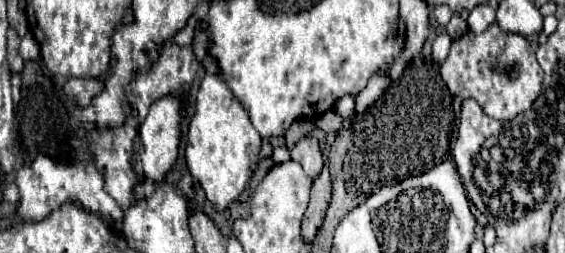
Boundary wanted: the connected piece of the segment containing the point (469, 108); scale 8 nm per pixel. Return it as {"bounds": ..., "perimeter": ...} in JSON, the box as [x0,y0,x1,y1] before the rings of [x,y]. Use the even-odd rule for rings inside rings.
{"bounds":[451,99,512,213],"perimeter":[[[464,99],[457,127],[458,134],[451,152],[470,201],[482,213],[488,213],[488,207],[484,203],[482,191],[476,187],[476,183],[472,179],[474,157],[478,155],[480,147],[484,145],[484,141],[488,137],[500,133],[504,127],[510,127],[510,125],[512,125],[512,121],[496,121],[496,119],[488,117],[474,99]]]}

